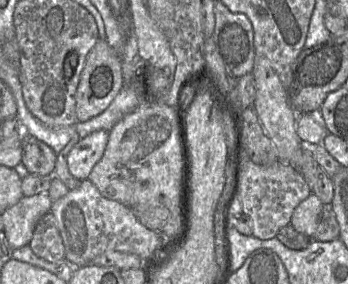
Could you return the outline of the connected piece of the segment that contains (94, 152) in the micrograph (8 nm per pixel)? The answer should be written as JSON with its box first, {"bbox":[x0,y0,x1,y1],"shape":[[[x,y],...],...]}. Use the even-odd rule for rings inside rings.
{"bbox":[67,130,109,180],"shape":[[[98,130],[79,139],[67,156],[70,173],[79,180],[88,179],[94,165],[101,159],[107,142],[109,131]]]}

